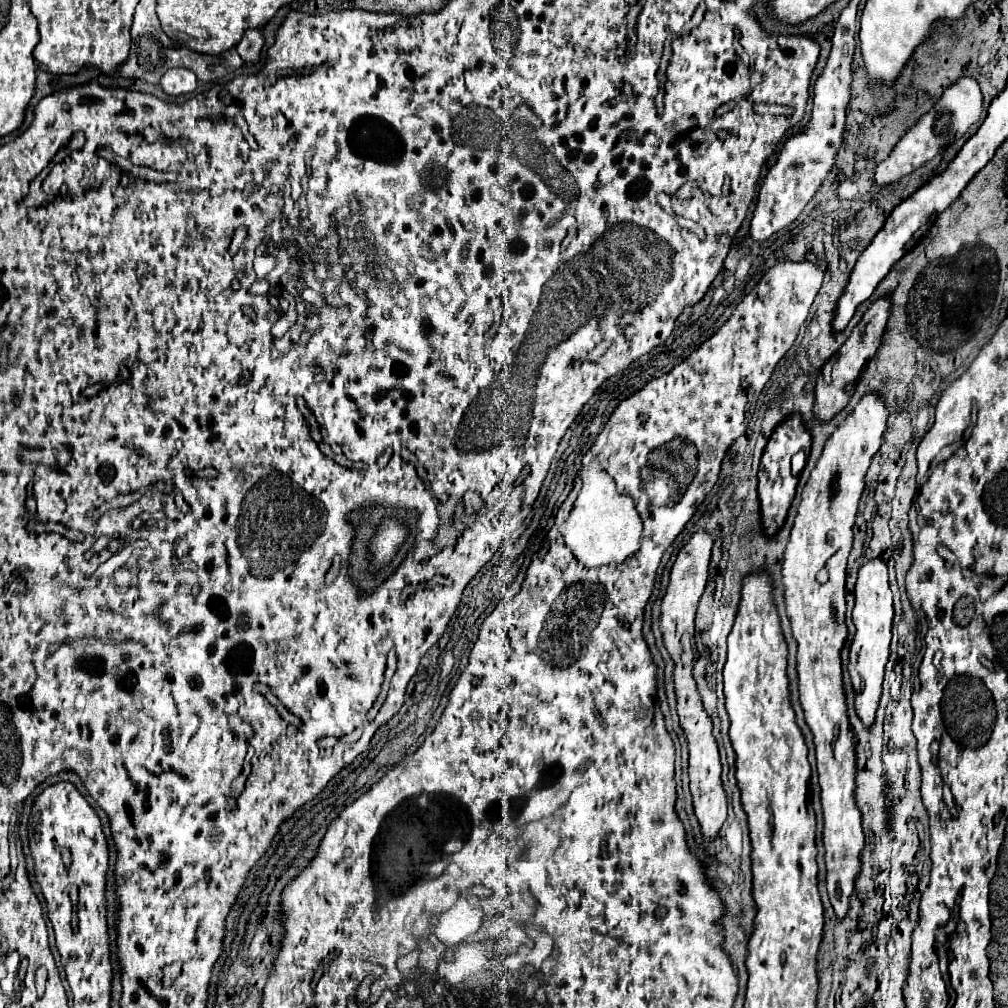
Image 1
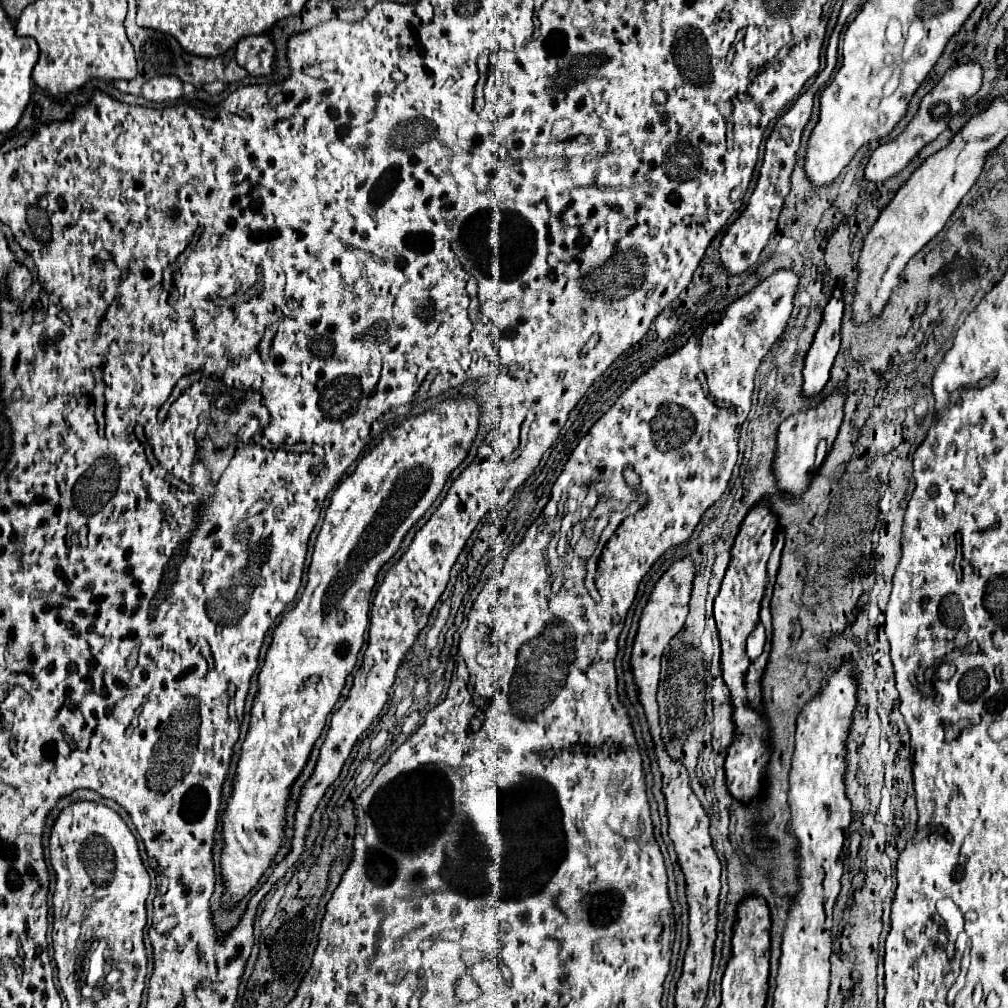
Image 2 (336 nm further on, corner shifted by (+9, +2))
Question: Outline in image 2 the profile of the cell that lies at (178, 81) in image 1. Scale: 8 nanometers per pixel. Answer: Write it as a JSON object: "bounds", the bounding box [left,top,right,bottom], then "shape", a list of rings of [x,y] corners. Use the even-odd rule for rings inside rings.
{"bounds":[141,76,183,102],"shape":[[[157,76],[143,84],[141,94],[153,102],[173,102],[183,96],[183,82],[177,76]]]}

